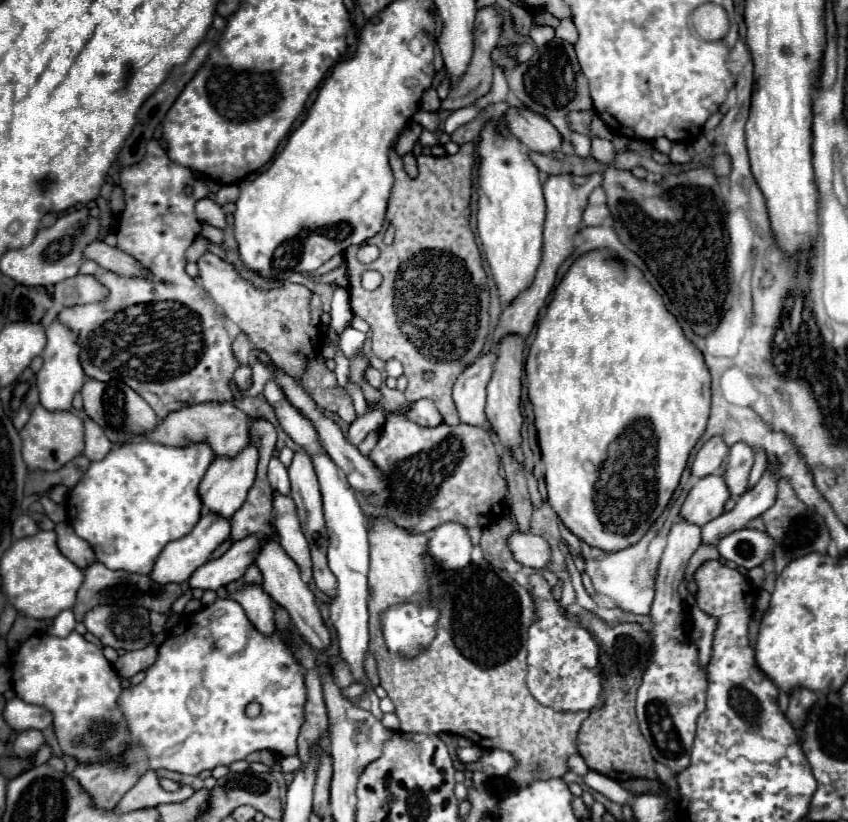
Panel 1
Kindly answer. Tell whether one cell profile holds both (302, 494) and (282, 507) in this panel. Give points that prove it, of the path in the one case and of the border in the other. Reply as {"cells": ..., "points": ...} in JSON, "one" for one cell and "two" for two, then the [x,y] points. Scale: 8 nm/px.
{"cells":"two","points":[[290,496],[293,499],[295,506],[297,507],[297,514],[301,523],[301,528],[310,546],[310,555],[312,560],[312,577]]}

